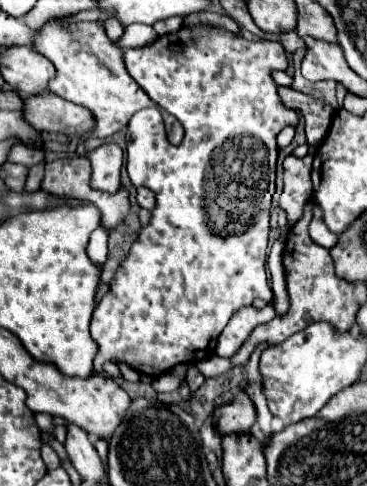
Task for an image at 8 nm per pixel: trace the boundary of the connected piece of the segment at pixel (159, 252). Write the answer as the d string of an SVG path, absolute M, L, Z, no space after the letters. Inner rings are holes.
M181 27L177 33L157 37L147 47L125 49L123 59L125 59L125 69L135 79L135 83L139 87L143 87L143 91L153 101L157 101L157 105L161 105L165 111L169 111L171 115L175 115L181 121L181 125L185 127L185 139L181 145L171 145L165 135L163 119L131 119L129 121L129 127L127 127L127 173L135 187L143 185L143 187L149 187L151 191L155 191L157 205L151 211L151 215L153 215L151 223L147 227L141 227L139 239L133 243L127 259L121 263L115 279L111 281L109 293L95 307L93 319L91 319L91 337L99 345L99 353L95 359L97 373L103 373L105 363L125 363L143 375L157 377L157 375L169 371L171 367L175 367L177 363L195 363L199 359L205 359L207 353L211 357L215 353L217 337L221 335L223 327L227 325L227 321L231 319L231 315L235 311L239 311L245 305L251 305L255 299L263 299L267 303L273 299L273 291L267 285L265 261L267 261L267 239L269 239L269 207L271 207L271 195L275 193L275 163L277 163L275 137L283 127L297 125L299 117L297 117L297 111L283 107L283 103L277 95L277 83L271 79L273 69L287 69L287 57L285 57L281 43L273 43L273 41L253 43L253 41L235 37L233 33L217 29L217 27L191 27L191 29ZM251 209L253 209L253 221L231 221L233 217L225 217L229 221L219 221L219 217L215 217L217 215L215 211L227 215L227 211L243 213L243 211L251 211Z

